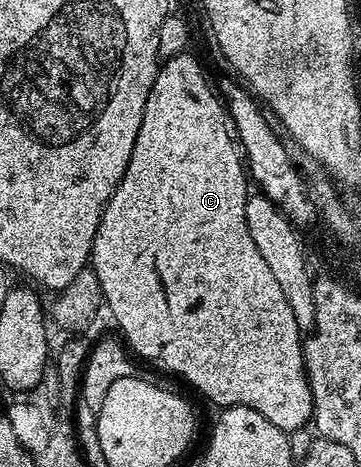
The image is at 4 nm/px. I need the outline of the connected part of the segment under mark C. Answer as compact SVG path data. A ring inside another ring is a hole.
M191 53L175 55L166 60L155 74L151 92L145 101L141 129L133 145L133 157L113 197L103 206L103 216L99 222L97 237L93 241L89 267L95 272L101 285L106 310L111 310L111 315L119 326L118 334L140 360L156 359L165 370L180 375L189 386L196 387L209 402L216 403L216 408L248 407L261 413L261 417L273 421L277 429L290 433L312 422L313 397L311 387L307 384L307 370L303 364L303 339L297 321L293 321L293 309L289 309L289 301L285 301L285 293L281 293L281 285L277 285L269 265L265 265L265 257L261 257L257 244L249 234L249 225L245 225L245 205L249 194L247 185L249 186L249 179L245 174L245 163L233 138L228 114L220 96L213 90L212 84L211 87L207 84L202 65Z

